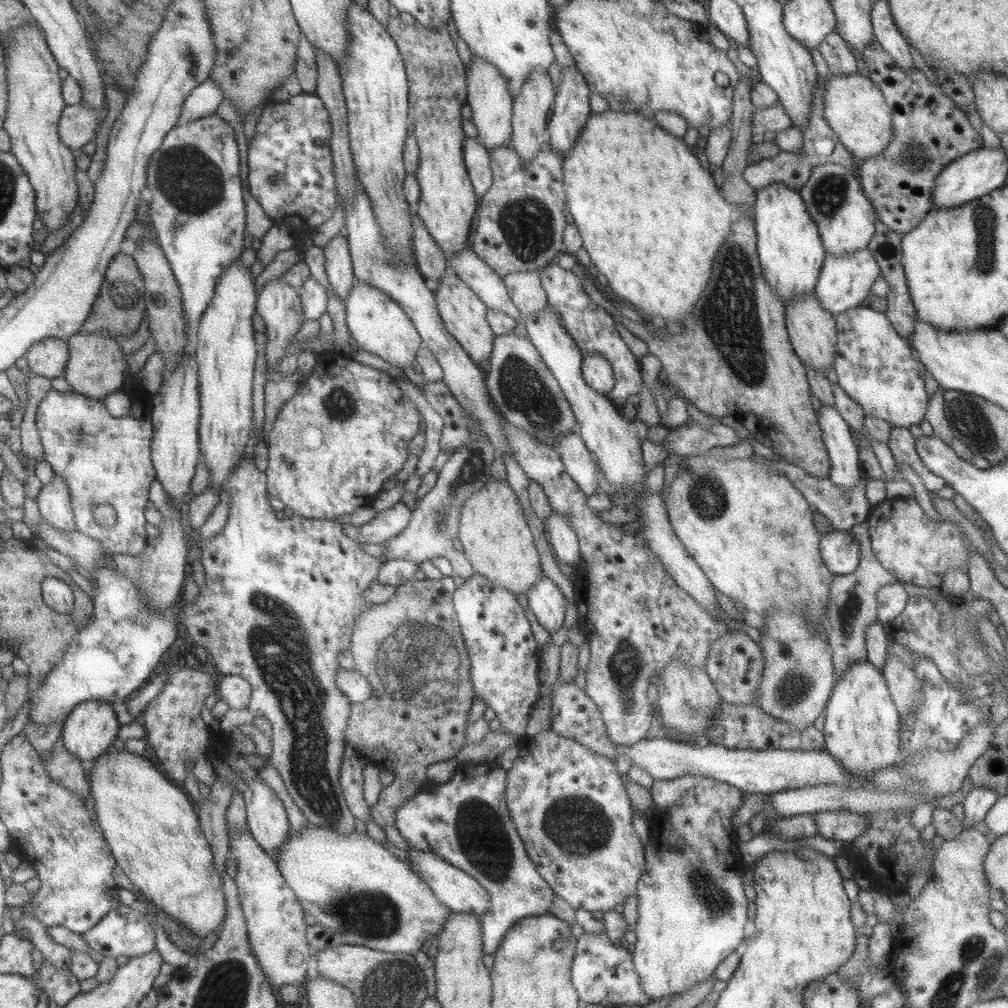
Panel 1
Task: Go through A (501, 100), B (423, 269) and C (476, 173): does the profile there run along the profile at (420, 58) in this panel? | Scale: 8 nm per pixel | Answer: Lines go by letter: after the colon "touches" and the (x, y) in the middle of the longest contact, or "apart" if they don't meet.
A: touches (465, 87)
B: touches (428, 234)
C: touches (467, 171)

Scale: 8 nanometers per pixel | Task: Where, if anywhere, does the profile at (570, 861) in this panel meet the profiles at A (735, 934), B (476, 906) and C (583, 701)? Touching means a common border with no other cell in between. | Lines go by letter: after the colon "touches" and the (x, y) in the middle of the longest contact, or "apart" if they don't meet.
A: touches (642, 871)
B: apart
C: touches (580, 744)

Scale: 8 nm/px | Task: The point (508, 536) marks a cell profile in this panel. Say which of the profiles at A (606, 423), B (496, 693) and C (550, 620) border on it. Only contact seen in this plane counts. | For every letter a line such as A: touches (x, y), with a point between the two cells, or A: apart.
A: apart
B: touches (495, 583)
C: touches (533, 584)

